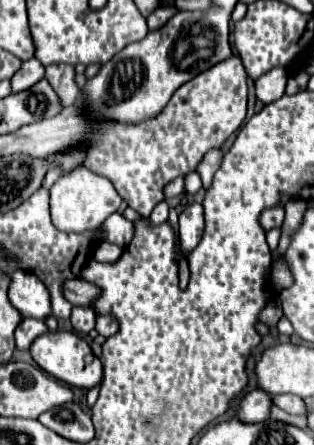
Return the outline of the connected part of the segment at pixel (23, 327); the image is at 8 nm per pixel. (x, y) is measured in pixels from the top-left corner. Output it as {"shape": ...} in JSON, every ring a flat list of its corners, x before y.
{"shape":[[24,318,22,324,16,328,16,346,18,350,28,350,32,346,32,342,46,334,48,332,48,326,40,320,34,320,34,318]]}

